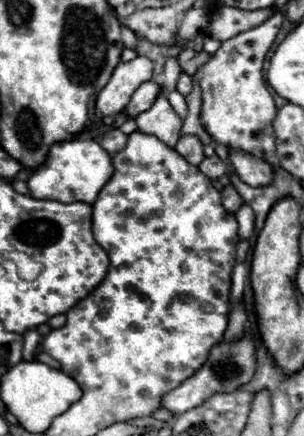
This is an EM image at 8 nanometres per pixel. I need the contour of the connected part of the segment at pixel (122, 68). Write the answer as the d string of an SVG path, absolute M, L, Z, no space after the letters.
M138 56L132 62L120 62L110 82L98 94L96 118L102 120L104 116L120 114L128 106L134 90L150 78L152 78L152 62L146 56Z

